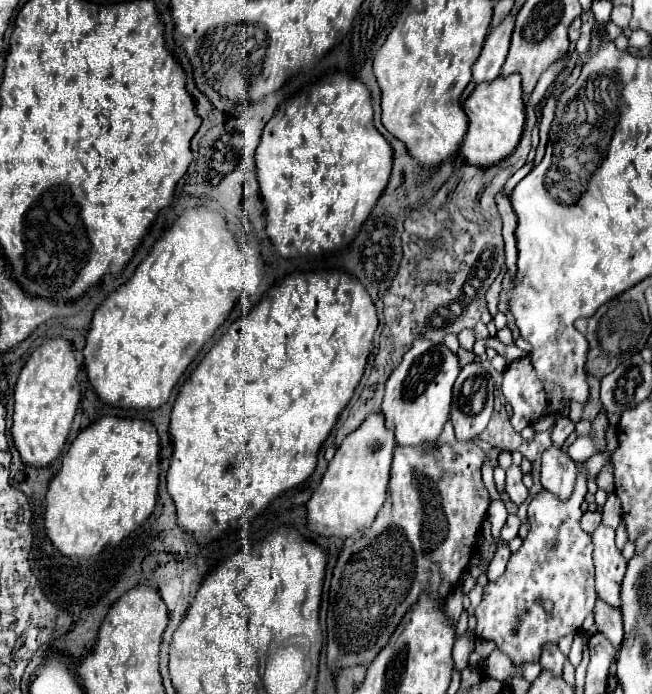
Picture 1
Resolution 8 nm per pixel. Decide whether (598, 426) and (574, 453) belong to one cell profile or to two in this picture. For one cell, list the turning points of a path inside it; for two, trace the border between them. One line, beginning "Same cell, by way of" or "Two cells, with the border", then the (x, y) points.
Two cells, with the border (591, 430), (592, 434), (594, 434), (592, 438), (594, 438), (594, 444), (595, 447), (597, 447), (598, 452)

